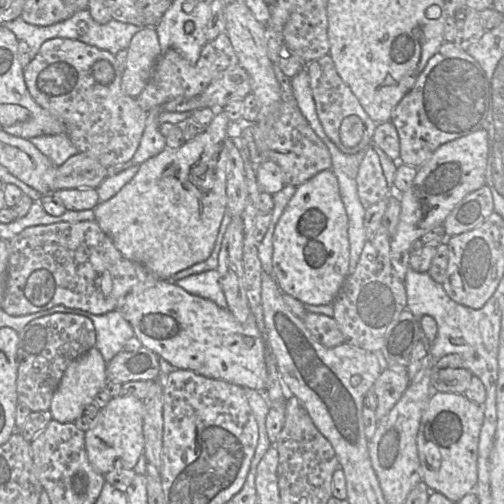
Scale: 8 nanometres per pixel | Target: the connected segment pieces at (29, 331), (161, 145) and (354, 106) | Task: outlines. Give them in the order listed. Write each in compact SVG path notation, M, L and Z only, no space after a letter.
M57 312L30 321L18 332L18 337L17 402L30 412L49 411L53 394L67 367L95 347L94 324L84 316Z
M160 106L154 107L152 109L149 110L149 114L146 120L146 126L141 138L141 141L139 143L139 147L136 151L136 153L134 154L134 156L132 157L132 159L130 161L133 162L133 164L131 166L135 166L135 165L140 165L143 162L147 161L148 159L158 155L160 152L162 152L167 146L166 146L166 137L163 136L160 132L159 132L159 120L158 120L158 116L160 115L160 113L162 112Z
M329 55L307 63L306 71L315 103L318 119L327 137L344 154L355 154L372 141L378 124L373 121L359 103L356 96L339 76Z

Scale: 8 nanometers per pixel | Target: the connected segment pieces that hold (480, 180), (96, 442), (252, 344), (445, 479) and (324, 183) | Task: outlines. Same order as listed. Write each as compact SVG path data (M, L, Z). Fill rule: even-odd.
M481 128L440 145L432 157L417 169L412 186L401 196L399 223L391 241L391 264L401 280L405 280L411 268L411 252L422 246L422 235L434 226L443 225L453 208L466 195L485 185L488 156L488 133Z
M118 395L99 409L90 428L84 432L88 460L102 475L115 470L134 469L144 451L143 408L142 400Z
M159 279L155 284L140 284L136 286L125 298L124 306L119 310L124 318L130 323L135 333L135 337L142 343L143 347L153 351L159 357L163 358L177 369L191 370L202 376L211 379L223 380L234 385L250 388L263 393L267 381L266 355L268 353L267 345L263 333L257 327L255 318L250 312L250 316L246 323L240 323L234 315L227 309L217 306L213 301L193 295L181 287L176 282Z
M432 392L417 434L422 481L430 491L442 494L453 503L474 493L478 480L478 443L483 420L483 406L464 395Z
M322 170L296 188L273 234L273 273L279 289L303 304L331 304L349 275L350 246L348 218L339 192L337 177L332 170Z

